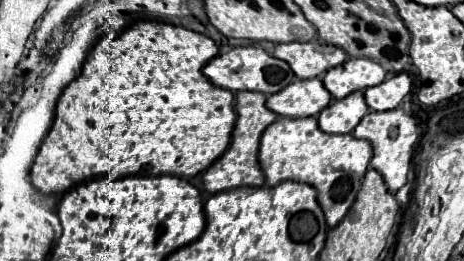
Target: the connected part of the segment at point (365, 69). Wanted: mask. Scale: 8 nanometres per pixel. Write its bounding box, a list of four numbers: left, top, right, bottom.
[323,59,387,99]

